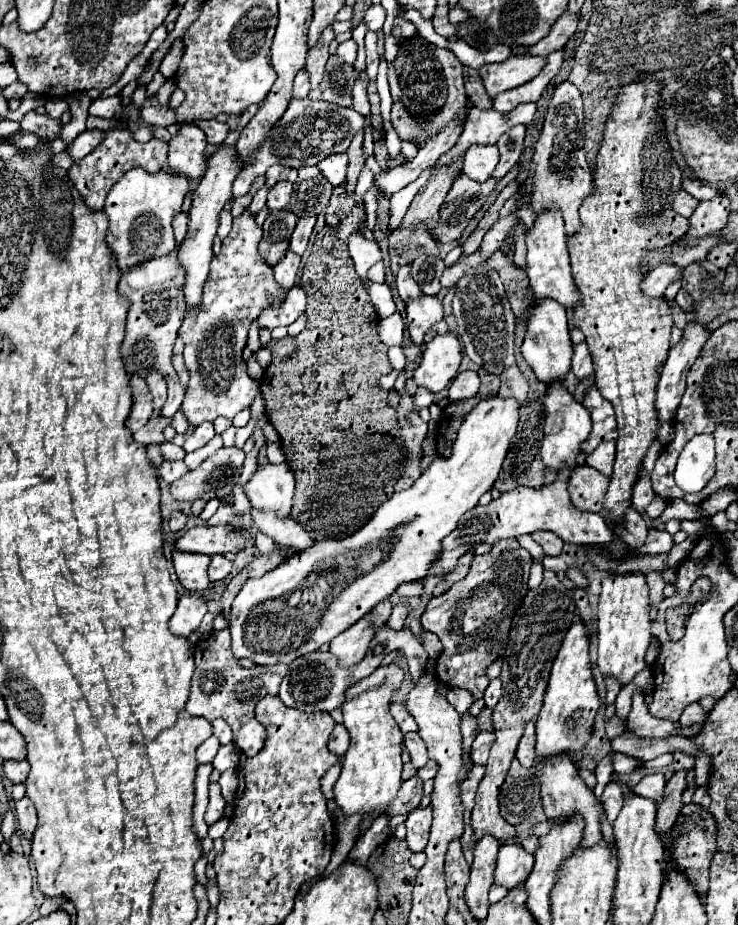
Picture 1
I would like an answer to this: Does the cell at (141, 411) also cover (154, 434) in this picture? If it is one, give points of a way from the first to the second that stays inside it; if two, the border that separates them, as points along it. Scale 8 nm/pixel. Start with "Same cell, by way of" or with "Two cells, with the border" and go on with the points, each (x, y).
Two cells, with the border (133, 434), (136, 431), (139, 431), (148, 422), (148, 419), (150, 419), (150, 417), (154, 413)

